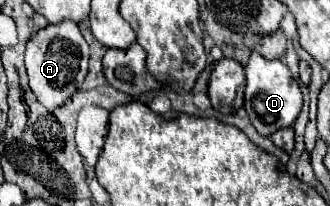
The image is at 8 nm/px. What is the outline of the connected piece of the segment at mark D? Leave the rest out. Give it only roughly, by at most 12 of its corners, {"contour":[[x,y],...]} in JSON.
{"contour":[[251,52],[245,110],[257,132],[291,126],[301,88],[281,60]]}

